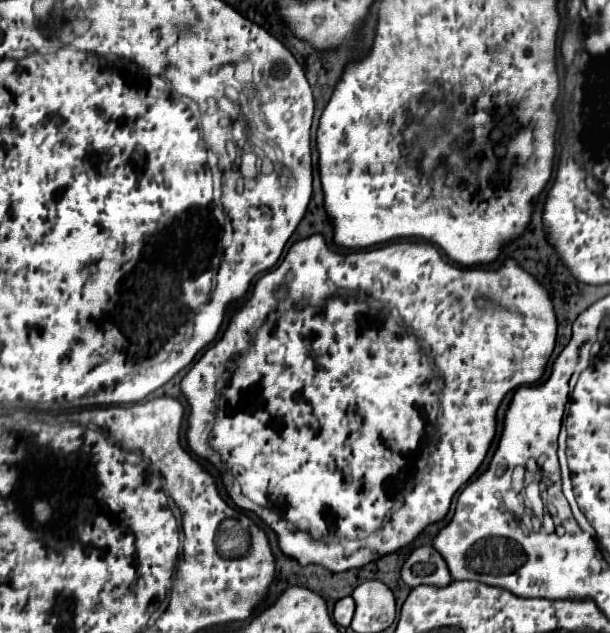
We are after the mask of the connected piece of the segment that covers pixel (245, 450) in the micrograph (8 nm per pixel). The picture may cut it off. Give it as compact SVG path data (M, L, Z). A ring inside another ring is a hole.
M315 234L295 242L289 248L283 262L275 270L267 272L257 280L251 300L247 300L245 306L241 306L235 312L223 338L217 344L213 344L183 378L181 390L193 404L187 432L188 448L195 456L206 460L223 474L223 484L239 508L255 512L279 534L279 546L287 556L297 558L303 566L321 564L331 572L345 572L349 568L363 566L375 560L377 556L403 548L427 524L445 518L453 494L477 472L493 442L495 412L503 396L517 386L527 386L541 378L545 364L555 348L555 338L557 338L557 322L553 316L553 304L549 304L549 296L545 296L545 288L541 288L541 284L537 284L537 280L523 268L519 268L517 262L513 260L505 260L499 270L481 270L481 268L463 270L445 262L443 256L439 256L439 250L431 244L397 242L383 248L354 250L349 254L343 254L331 250L325 244L325 238ZM277 288L285 288L287 296L273 298L273 292L277 292ZM439 330L445 330L443 344L439 344L441 340ZM353 378L365 378L365 392L361 388L359 390L353 388ZM217 382L225 382L221 392L217 392ZM429 458L433 458L429 474L421 474L421 478L415 480L417 462L421 460L421 470L425 470ZM377 528L379 532L373 536L373 546L371 544L363 546L351 556L345 554L345 548L339 544L339 538L343 536L367 538Z

